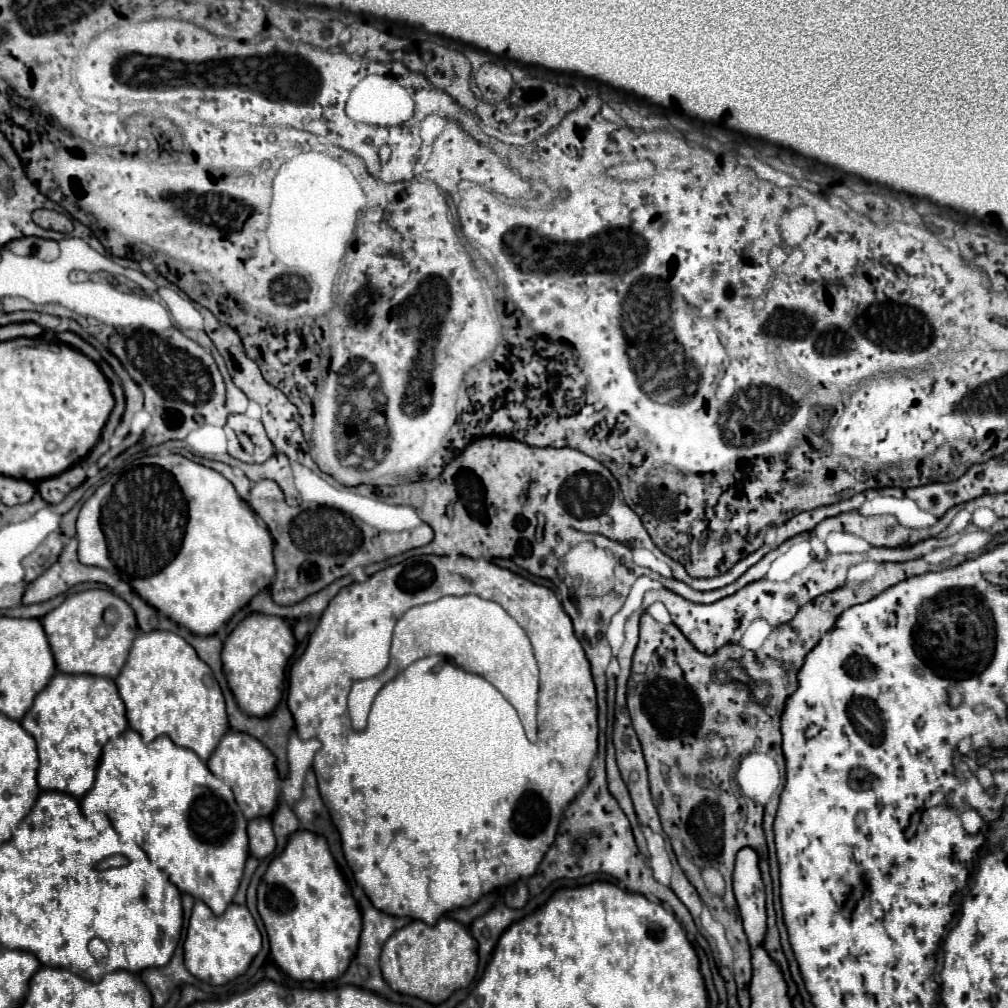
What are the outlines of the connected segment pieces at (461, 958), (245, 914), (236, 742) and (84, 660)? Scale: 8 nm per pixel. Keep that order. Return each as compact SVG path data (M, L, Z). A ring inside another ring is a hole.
M440 918L436 926L428 926L420 920L410 922L402 930L394 932L380 954L380 970L388 986L396 992L416 996L430 1004L444 1002L454 990L466 988L478 968L478 944L470 938L464 924Z
M196 900L184 940L184 964L190 970L190 974L212 986L214 982L226 984L248 970L250 962L260 952L260 948L262 936L246 906L230 904L226 912L218 918L204 902Z
M229 730L206 764L216 778L224 780L230 786L246 820L258 816L272 816L280 796L278 772L274 768L274 756L270 754L270 750L266 750L266 746L262 746L262 742L258 742L250 734Z
M102 588L68 596L40 622L50 642L56 668L66 674L92 674L116 678L128 658L132 640L138 634L138 624L132 608L116 594Z

